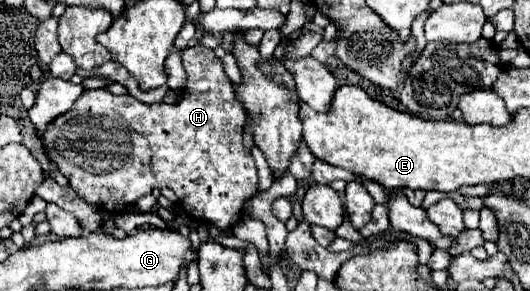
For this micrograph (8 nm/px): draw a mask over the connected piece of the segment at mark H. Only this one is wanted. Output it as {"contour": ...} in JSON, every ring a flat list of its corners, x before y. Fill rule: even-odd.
{"contour":[[199,44,191,46,191,48,185,48,185,50,181,50,181,62,183,62,183,68,187,72,187,84,185,84,181,100,177,104,143,104,143,102,139,102,137,98,133,98,129,94,115,96,105,88,85,90,83,96,79,96,79,100,75,102,75,108,71,108,71,112,65,112,63,116,59,116,59,120,55,120,55,124,51,124,51,128,43,134,43,144,45,144,49,160,59,166,59,170,69,180,69,184,79,192,79,196,83,196,91,204,99,204,99,208,103,212,107,212,109,216,121,214,125,208,135,204,141,196,151,194,153,188,171,188,173,192,181,192,181,206,193,220,211,222,213,226,225,230,225,228,233,226,233,222,239,214,239,206,243,206,247,198,257,194,255,162,253,162,253,156,243,146,243,124,247,122,247,116,243,116,243,108,239,108,239,102,235,100,235,88,233,88,231,80,225,76,223,64,219,62,219,58,215,56,213,50,209,50,205,46,199,46]]}

